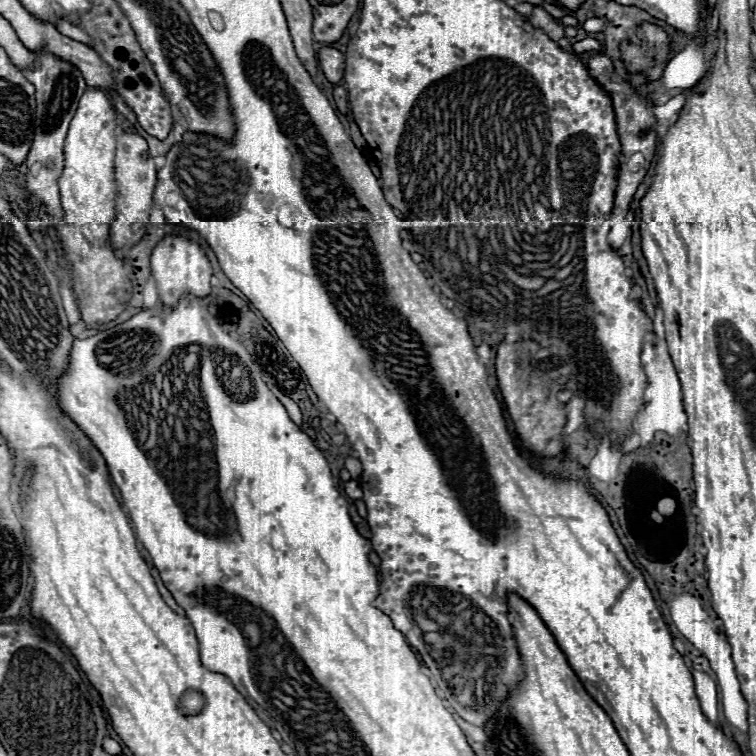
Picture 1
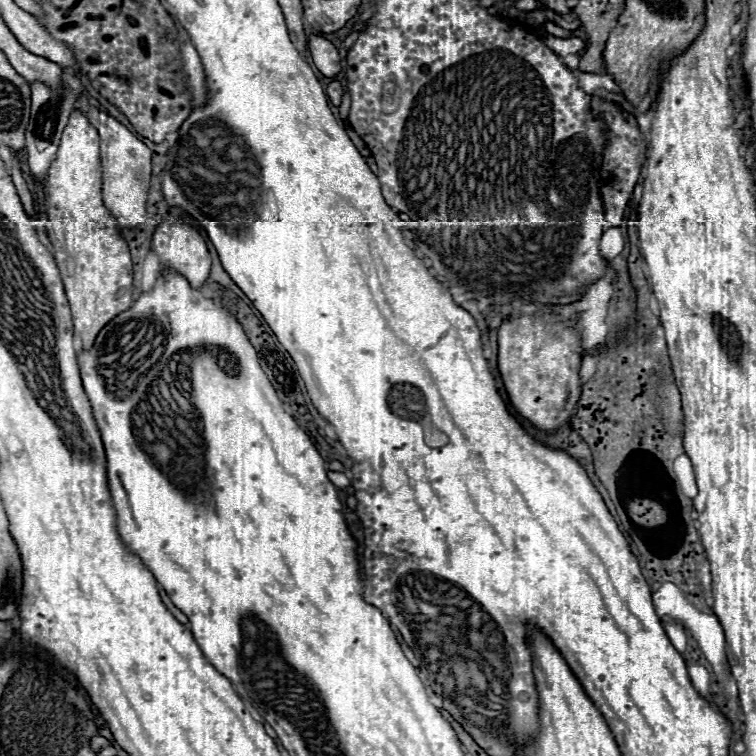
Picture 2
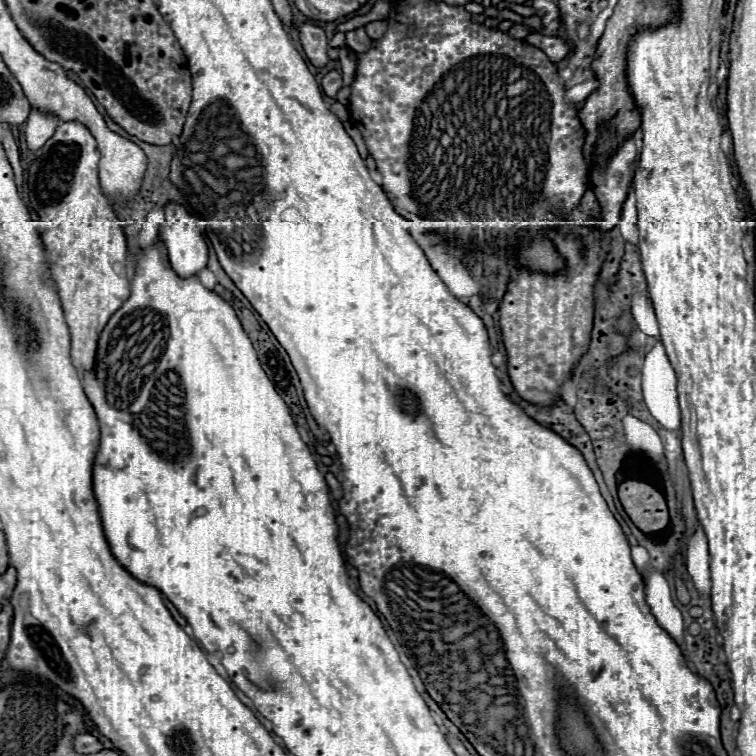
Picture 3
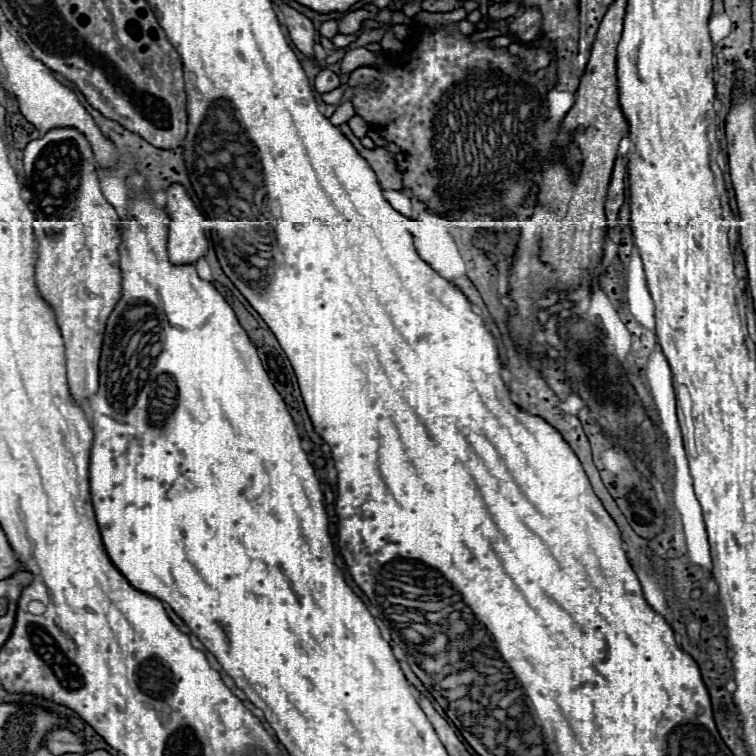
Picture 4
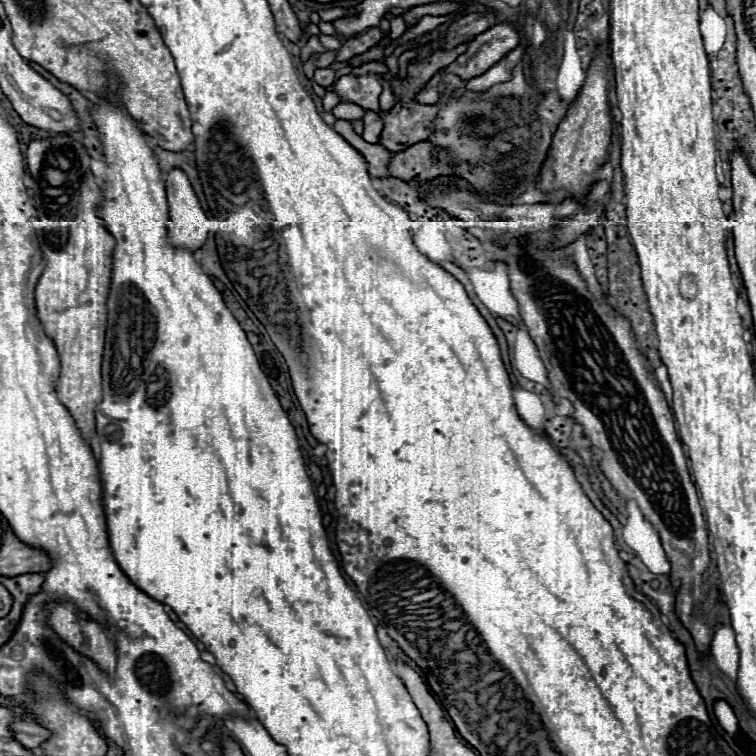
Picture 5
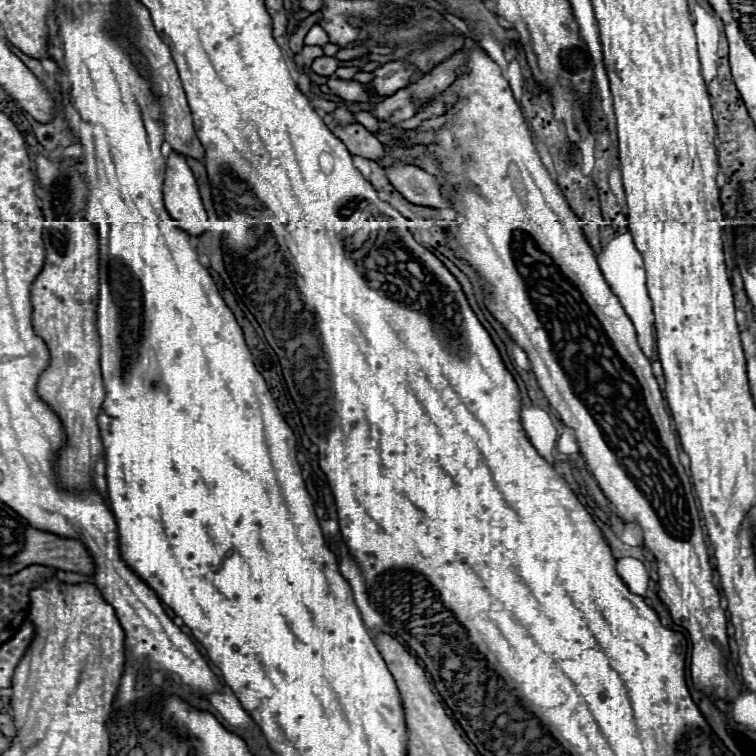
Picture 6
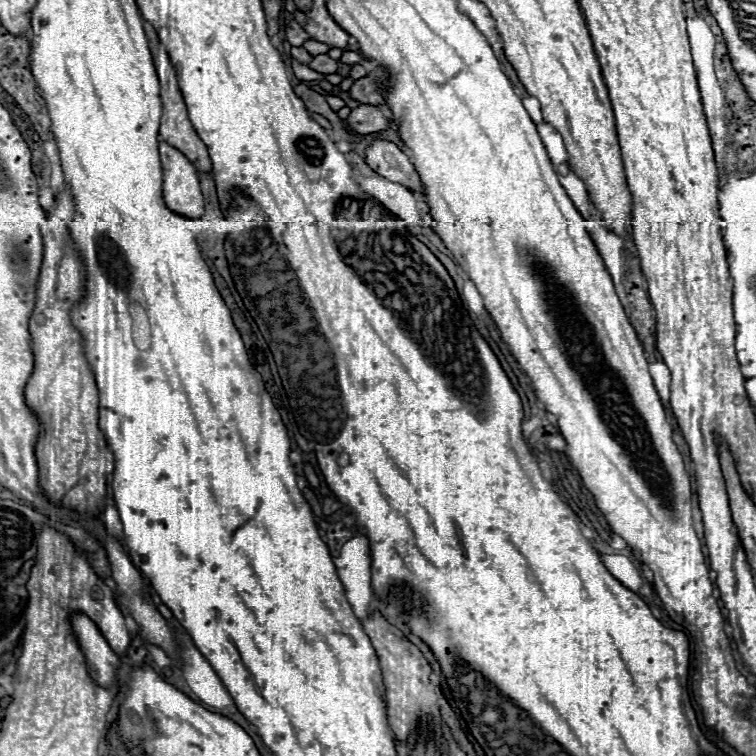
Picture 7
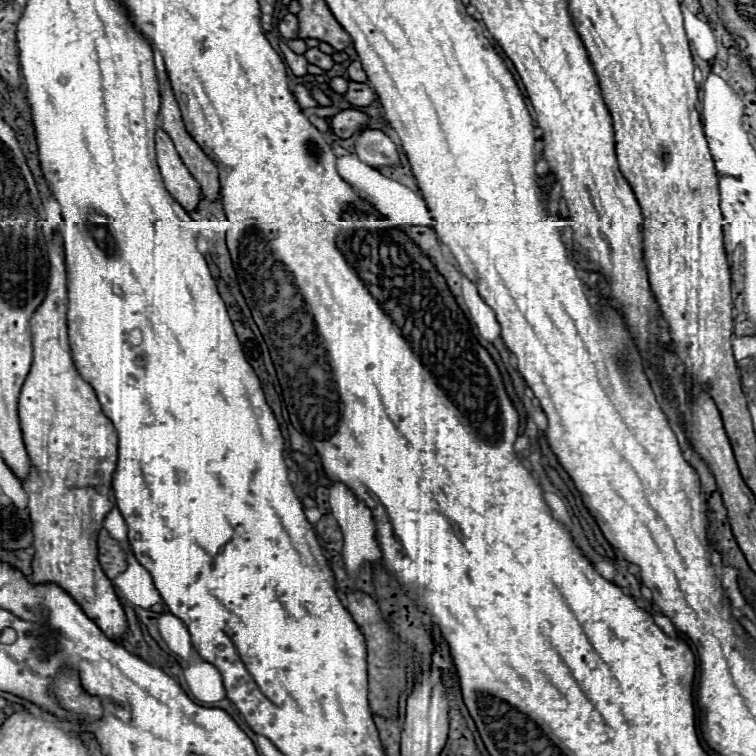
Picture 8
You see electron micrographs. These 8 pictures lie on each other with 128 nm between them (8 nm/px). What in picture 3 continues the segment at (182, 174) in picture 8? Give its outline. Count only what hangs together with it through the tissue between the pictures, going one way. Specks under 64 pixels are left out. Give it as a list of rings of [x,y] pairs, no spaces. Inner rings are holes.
[[[168,202],[164,210],[166,220],[160,226],[160,240],[168,250],[170,266],[182,278],[194,276],[208,262],[208,244],[200,232],[208,228],[208,222],[198,221],[176,202]]]

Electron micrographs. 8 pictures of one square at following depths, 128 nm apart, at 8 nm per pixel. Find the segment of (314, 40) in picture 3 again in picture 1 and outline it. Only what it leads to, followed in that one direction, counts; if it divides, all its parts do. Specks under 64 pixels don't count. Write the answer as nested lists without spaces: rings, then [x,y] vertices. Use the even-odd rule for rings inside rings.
[[[320,48],[318,50],[318,64],[324,72],[324,76],[330,80],[330,82],[340,82],[342,76],[344,76],[344,54],[336,48]]]

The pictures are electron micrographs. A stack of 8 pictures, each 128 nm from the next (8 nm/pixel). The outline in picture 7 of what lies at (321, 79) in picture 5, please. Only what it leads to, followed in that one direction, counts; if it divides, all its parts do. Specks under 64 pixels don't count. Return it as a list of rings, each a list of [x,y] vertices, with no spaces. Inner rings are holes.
[[[318,54],[312,58],[312,62],[308,64],[312,70],[322,72],[322,74],[334,74],[336,72],[336,60],[332,60],[328,54]]]

